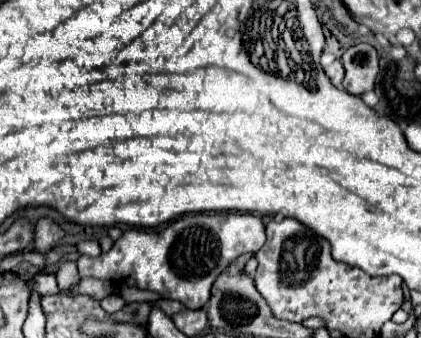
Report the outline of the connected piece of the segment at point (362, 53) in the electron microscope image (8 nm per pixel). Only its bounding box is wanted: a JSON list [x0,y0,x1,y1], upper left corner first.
[342,44,378,94]

